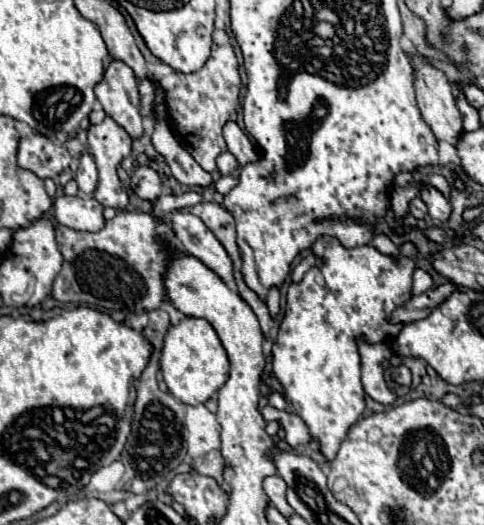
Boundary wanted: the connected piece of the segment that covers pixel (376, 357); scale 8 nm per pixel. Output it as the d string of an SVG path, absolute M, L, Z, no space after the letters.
M363 338L357 340L359 346L359 354L361 354L361 372L363 372L363 388L365 392L381 402L381 404L395 404L397 402L397 394L393 390L389 390L383 372L389 368L389 358L393 356L391 348L385 342L377 342L371 344Z

